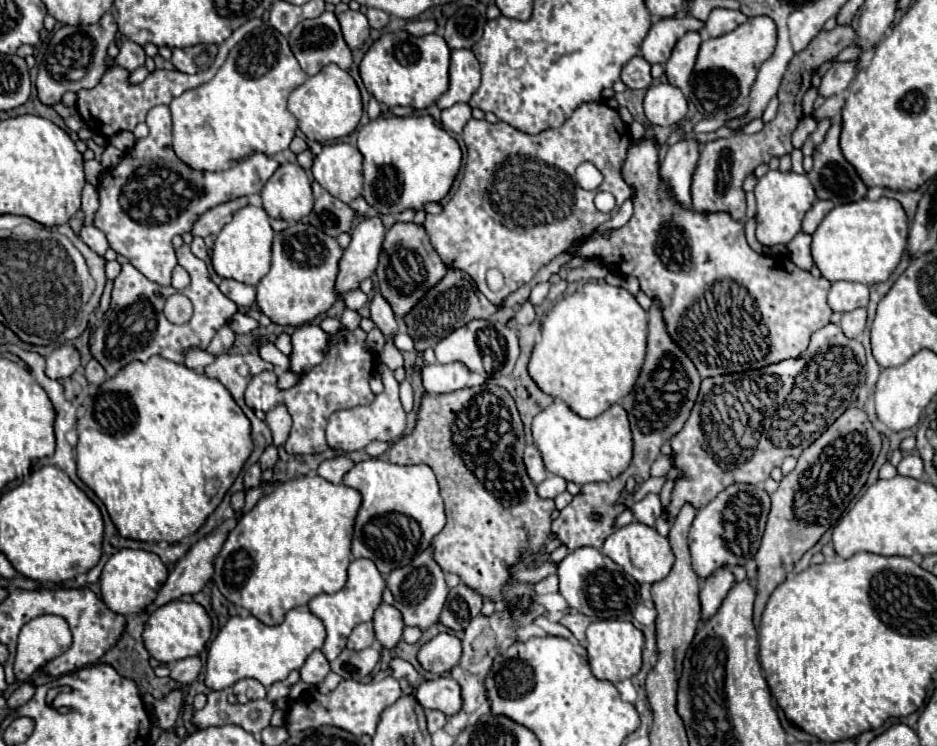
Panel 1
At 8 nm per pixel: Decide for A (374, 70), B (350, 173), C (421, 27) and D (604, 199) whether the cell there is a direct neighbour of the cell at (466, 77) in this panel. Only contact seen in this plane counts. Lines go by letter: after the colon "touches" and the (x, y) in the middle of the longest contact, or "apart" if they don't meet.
A: touches (448, 77)
B: apart
C: apart
D: apart

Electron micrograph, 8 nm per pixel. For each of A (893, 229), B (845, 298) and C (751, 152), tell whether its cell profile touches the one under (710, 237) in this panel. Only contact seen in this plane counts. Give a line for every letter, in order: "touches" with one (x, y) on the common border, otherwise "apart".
A: touches (827, 279)
B: touches (827, 302)
C: touches (717, 212)

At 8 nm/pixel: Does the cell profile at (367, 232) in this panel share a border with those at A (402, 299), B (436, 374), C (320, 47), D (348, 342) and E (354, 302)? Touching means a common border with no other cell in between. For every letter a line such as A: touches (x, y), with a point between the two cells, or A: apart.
A: touches (380, 251)
B: apart
C: apart
D: apart
E: touches (349, 290)

